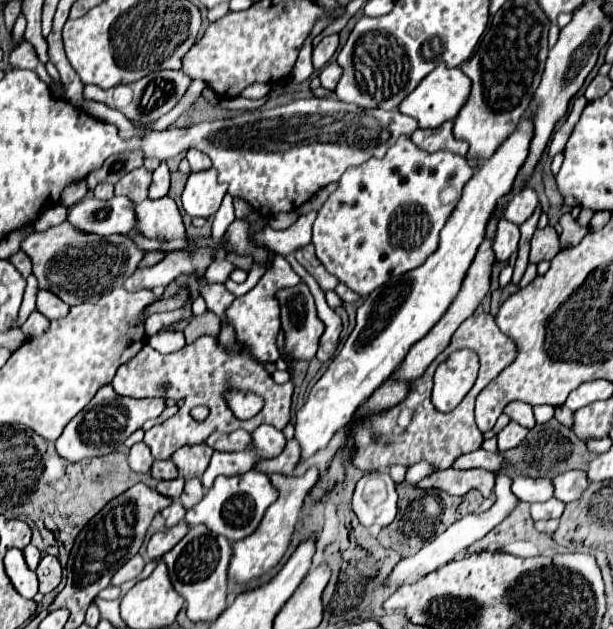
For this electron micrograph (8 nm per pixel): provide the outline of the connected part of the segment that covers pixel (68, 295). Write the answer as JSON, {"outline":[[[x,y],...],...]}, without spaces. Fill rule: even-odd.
{"outline":[[[68,222],[46,232],[32,232],[20,242],[20,250],[30,256],[34,268],[32,274],[36,276],[38,286],[54,292],[68,306],[76,306],[80,302],[96,304],[104,294],[120,288],[144,256],[126,236],[114,234],[100,238],[96,234],[78,232]]]}

